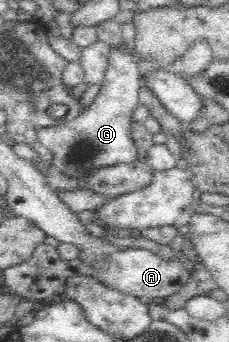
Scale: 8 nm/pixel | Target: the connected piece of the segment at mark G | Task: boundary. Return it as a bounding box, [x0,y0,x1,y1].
[38,48,141,194]

